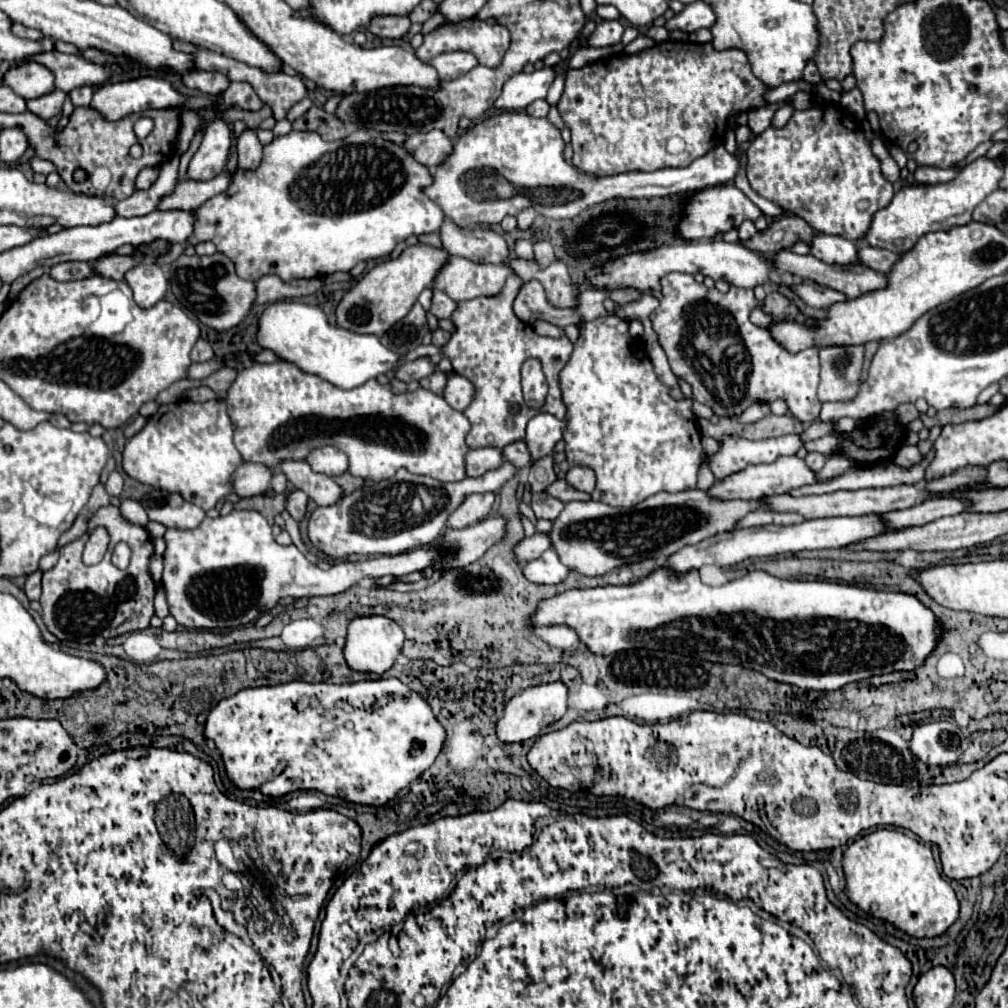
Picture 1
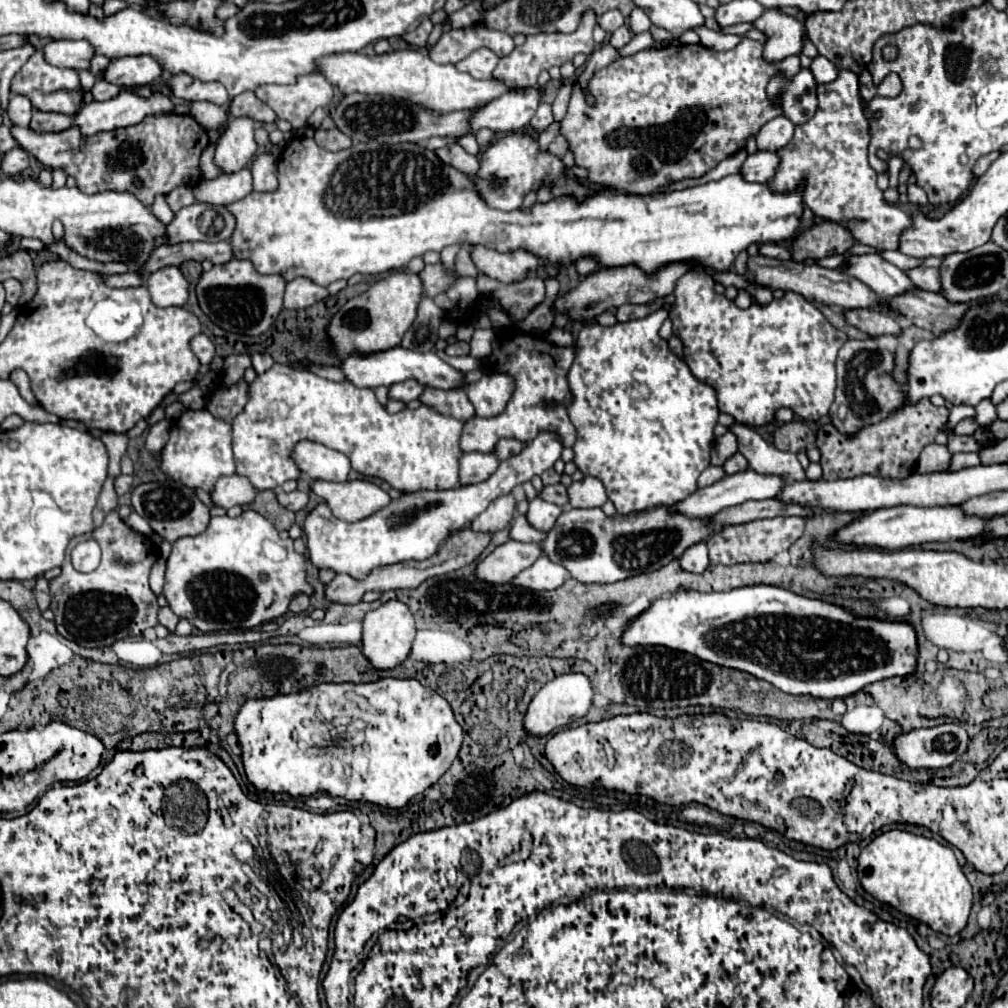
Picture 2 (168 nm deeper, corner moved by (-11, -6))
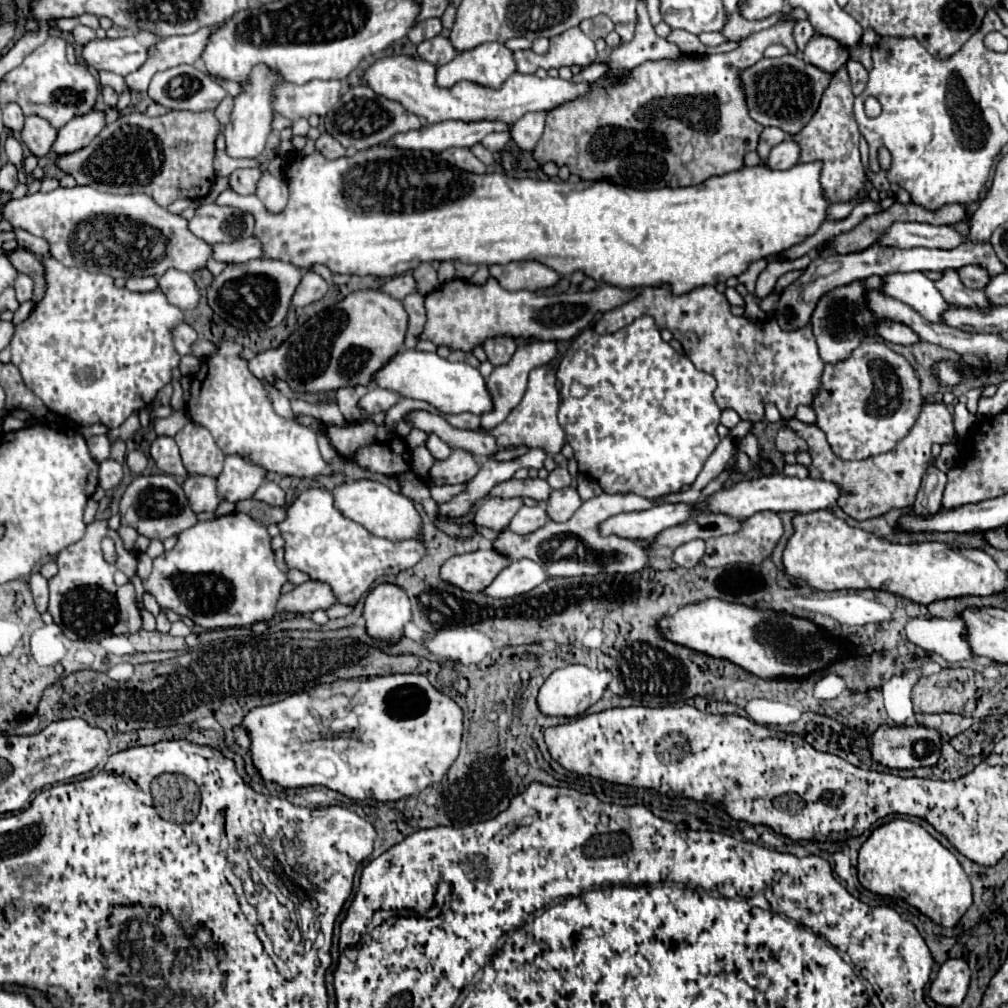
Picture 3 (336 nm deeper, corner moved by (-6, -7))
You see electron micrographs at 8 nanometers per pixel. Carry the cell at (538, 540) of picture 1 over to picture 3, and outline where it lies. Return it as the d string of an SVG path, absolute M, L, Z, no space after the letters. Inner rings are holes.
M494 548L490 550L476 550L470 554L460 554L450 558L442 566L442 578L466 592L482 592L494 578L510 566L510 558L496 552Z

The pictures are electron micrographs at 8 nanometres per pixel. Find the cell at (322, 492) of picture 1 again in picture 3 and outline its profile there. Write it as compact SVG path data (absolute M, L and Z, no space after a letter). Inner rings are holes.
M346 480L344 484L336 486L332 490L334 496L334 506L336 510L362 524L366 530L370 530L376 536L388 538L388 540L404 540L404 538L414 538L422 530L422 520L414 508L414 504L402 496L392 492L388 486L372 480Z

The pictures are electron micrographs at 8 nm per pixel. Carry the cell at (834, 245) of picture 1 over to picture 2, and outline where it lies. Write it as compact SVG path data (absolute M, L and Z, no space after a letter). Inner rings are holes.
M877 253L857 255L857 257L849 257L845 261L855 261L855 265L851 265L851 269L845 269L845 273L849 273L851 277L857 277L859 281L863 281L871 289L875 289L875 293L879 293L885 299L899 297L903 293L917 289L917 285L909 279L909 275L905 271L891 265Z

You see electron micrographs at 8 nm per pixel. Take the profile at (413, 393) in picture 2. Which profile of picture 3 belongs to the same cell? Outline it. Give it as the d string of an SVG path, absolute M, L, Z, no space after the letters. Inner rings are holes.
M372 386L372 388L368 390L368 394L358 402L358 408L364 408L370 416L374 416L374 414L386 412L388 408L392 408L394 404L398 404L400 398L402 398L402 396L400 396L398 392Z

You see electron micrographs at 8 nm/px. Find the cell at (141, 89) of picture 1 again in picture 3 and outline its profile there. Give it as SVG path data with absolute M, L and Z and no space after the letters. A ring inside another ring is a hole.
M92 110L90 114L72 118L66 126L58 130L58 138L52 146L54 154L70 154L88 146L104 126L106 126L104 110Z

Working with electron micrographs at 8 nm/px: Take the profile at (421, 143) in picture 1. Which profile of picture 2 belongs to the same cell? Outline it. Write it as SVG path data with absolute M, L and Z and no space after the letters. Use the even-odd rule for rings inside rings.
M447 145L443 149L437 149L435 151L439 155L439 159L463 173L469 173L469 175L475 175L479 171L479 157L475 155L469 155L463 147L459 145Z

